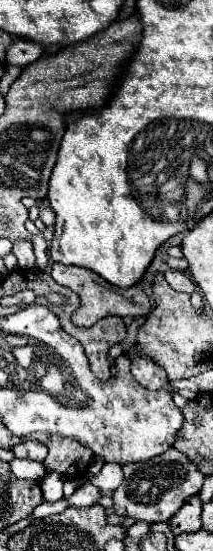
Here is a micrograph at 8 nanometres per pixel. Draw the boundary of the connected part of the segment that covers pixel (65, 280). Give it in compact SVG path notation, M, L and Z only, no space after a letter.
M54 263L52 265L52 279L64 287L70 287L78 297L80 297L80 307L74 311L72 315L72 323L76 323L78 327L92 327L100 317L108 317L108 315L118 315L118 317L138 317L138 315L148 315L150 303L146 293L142 291L140 285L136 287L128 287L128 289L120 289L114 285L100 285L96 283L92 277L94 273L90 269L84 267L68 267L68 265L60 265Z

